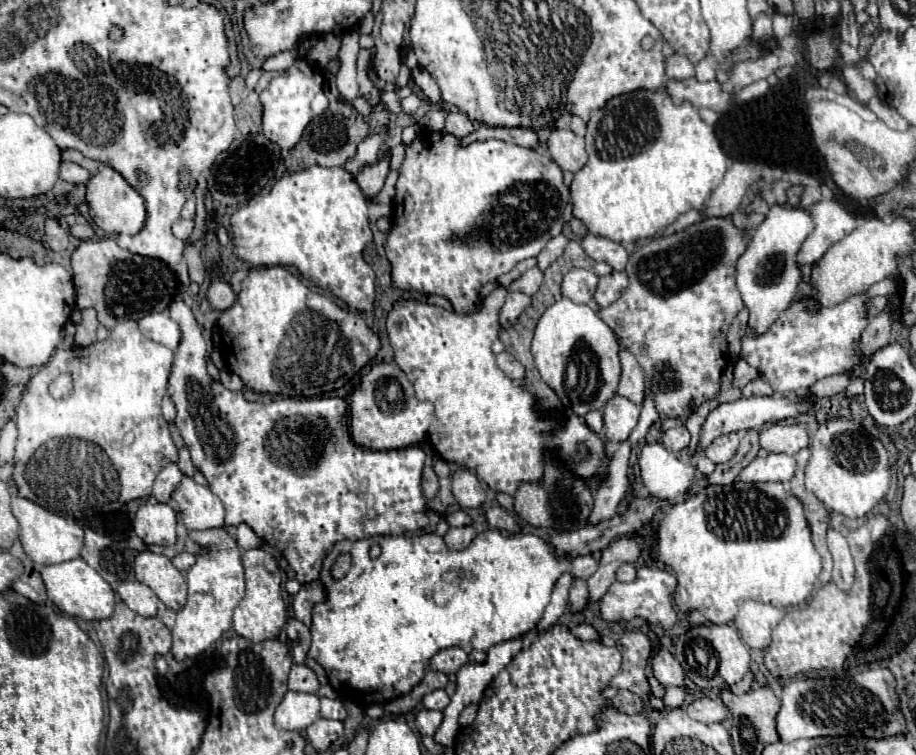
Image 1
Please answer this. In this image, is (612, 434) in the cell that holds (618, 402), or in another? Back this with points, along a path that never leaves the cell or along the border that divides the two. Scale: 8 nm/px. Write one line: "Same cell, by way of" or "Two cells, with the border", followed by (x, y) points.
Same cell, by way of (620, 425)

